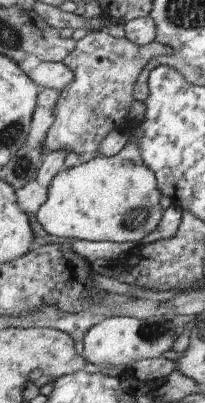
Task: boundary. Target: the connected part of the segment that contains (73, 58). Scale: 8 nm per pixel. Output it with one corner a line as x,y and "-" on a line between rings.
105,28
97,31
91,31
81,40
75,42
73,51
61,60
63,66
67,66
69,70
74,72
74,79
68,85
59,91
59,96
54,102
53,120
51,126
46,133
45,147
46,150
65,150
65,153
75,152
78,162
87,162
95,156
100,156
97,152
99,142
103,140
103,136
107,136
107,132
120,129
125,112
133,102
133,84
139,76
139,72
143,70
147,62
160,54
169,54
171,48
165,48
156,41
148,44
135,46
131,44
127,38
113,38
109,36

